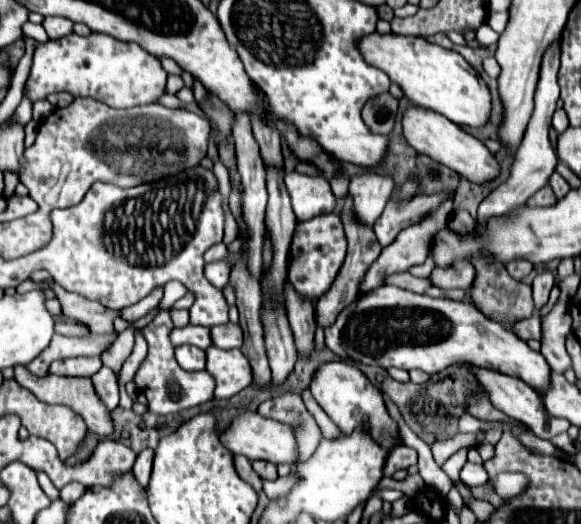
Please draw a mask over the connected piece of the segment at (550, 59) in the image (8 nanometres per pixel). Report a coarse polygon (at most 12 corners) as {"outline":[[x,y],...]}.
{"outline":[[559,43],[543,57],[535,111],[511,175],[479,205],[479,223],[505,215],[549,183],[559,99]]}

